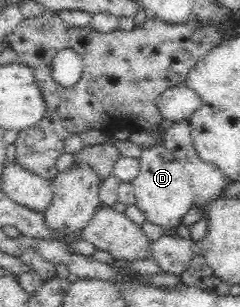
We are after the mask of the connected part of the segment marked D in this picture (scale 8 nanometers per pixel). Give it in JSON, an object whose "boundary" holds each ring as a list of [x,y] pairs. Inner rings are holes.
{"boundary":[[[161,143],[148,147],[141,152],[140,172],[132,180],[136,201],[134,204],[144,212],[146,220],[164,230],[177,228],[182,219],[193,206],[195,193],[190,177],[179,160]]]}

